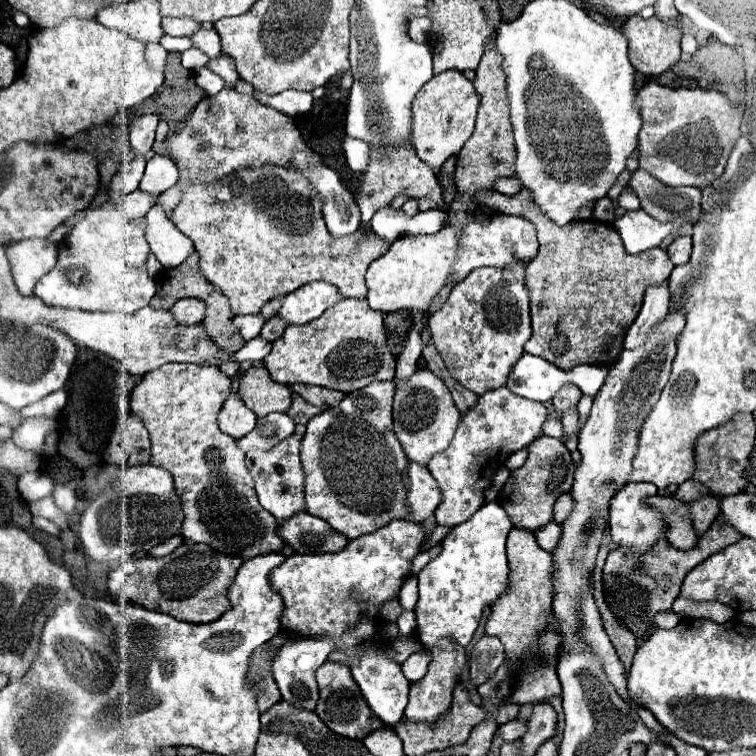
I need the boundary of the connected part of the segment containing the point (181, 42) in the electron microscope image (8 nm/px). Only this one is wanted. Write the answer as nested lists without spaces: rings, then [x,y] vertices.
[[[163,35],[161,37],[161,45],[167,49],[167,51],[185,51],[191,47],[191,39],[189,37],[183,37],[183,39],[173,39],[169,35]]]

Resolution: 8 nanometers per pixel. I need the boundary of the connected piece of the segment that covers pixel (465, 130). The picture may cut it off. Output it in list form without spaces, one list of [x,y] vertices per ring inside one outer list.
[[[443,71],[433,75],[429,83],[421,87],[413,101],[413,147],[417,157],[425,161],[435,177],[439,177],[439,169],[447,157],[457,155],[465,141],[471,137],[477,117],[479,97],[473,89],[473,83],[465,79],[461,71]]]

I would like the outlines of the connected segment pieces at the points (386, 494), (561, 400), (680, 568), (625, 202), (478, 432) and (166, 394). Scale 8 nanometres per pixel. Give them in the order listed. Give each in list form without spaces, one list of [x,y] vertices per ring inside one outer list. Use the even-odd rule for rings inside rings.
[[[381,381],[367,385],[365,389],[357,389],[339,403],[343,415],[351,417],[345,419],[345,425],[351,425],[347,431],[319,431],[319,415],[315,415],[307,423],[307,431],[301,441],[301,465],[305,471],[305,511],[327,521],[337,533],[345,535],[347,539],[355,539],[359,535],[377,531],[379,527],[387,525],[393,519],[405,519],[409,515],[407,505],[407,457],[393,433],[393,419],[391,419],[391,405],[395,395],[393,381]]]
[[[565,385],[557,391],[557,395],[553,397],[553,409],[557,413],[565,413],[569,409],[573,409],[581,399],[581,391],[575,385]]]
[[[717,515],[713,525],[697,539],[697,545],[689,551],[675,549],[665,539],[661,539],[653,545],[653,549],[649,549],[645,555],[639,557],[639,565],[637,565],[637,563],[627,559],[627,553],[625,553],[627,549],[625,547],[617,547],[607,555],[607,561],[605,561],[605,567],[603,567],[605,601],[607,601],[609,609],[613,611],[613,615],[623,625],[627,625],[627,629],[637,639],[641,639],[641,637],[645,639],[647,633],[649,633],[649,627],[653,627],[653,623],[655,623],[655,615],[669,611],[671,603],[677,599],[679,585],[685,577],[685,571],[693,569],[697,563],[701,563],[709,555],[725,549],[727,545],[731,545],[739,539],[741,539],[741,533],[735,527],[727,525],[723,515]],[[637,625],[643,625],[643,627],[637,627]]]
[[[623,189],[623,193],[617,199],[617,205],[623,207],[623,209],[627,209],[627,211],[633,211],[633,209],[639,209],[639,199],[637,199],[637,195],[633,191]]]
[[[505,387],[491,389],[479,397],[473,411],[461,419],[451,445],[437,453],[427,465],[443,491],[443,501],[435,511],[437,525],[455,527],[467,521],[485,503],[481,493],[489,487],[493,471],[501,467],[511,453],[527,447],[541,435],[541,425],[547,419],[547,413],[543,403],[517,397]]]
[[[169,363],[143,375],[141,383],[131,395],[131,413],[139,417],[151,439],[151,463],[171,473],[175,491],[181,499],[181,511],[185,515],[181,535],[193,543],[207,543],[219,553],[239,555],[251,559],[261,553],[279,551],[283,541],[277,537],[277,521],[261,509],[257,495],[253,493],[253,481],[245,465],[245,453],[239,449],[233,437],[221,433],[217,415],[231,393],[231,379],[217,365],[191,365]]]

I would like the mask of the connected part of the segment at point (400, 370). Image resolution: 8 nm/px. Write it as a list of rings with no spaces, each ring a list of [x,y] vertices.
[[[421,321],[415,323],[409,331],[409,337],[407,337],[407,343],[405,343],[405,349],[403,353],[397,357],[397,371],[395,371],[395,383],[397,381],[405,381],[409,379],[415,371],[417,371],[417,363],[419,363],[419,357],[421,357],[421,337],[419,337],[419,331],[421,331]]]

